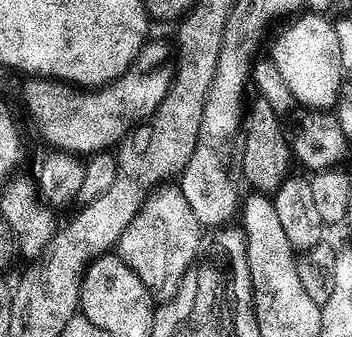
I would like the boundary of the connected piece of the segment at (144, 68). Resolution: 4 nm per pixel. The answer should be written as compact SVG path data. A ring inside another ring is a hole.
M156 44L153 48L140 48L139 55L132 61L131 67L125 69L123 75L116 80L109 81L99 87L89 90L87 87L73 86L72 84L51 78L30 78L24 86L24 100L32 111L32 118L40 130L40 136L53 149L75 154L95 154L105 150L115 149L116 145L126 133L145 120L152 111L166 98L166 90L172 84L174 72L171 67L164 65L164 48Z

